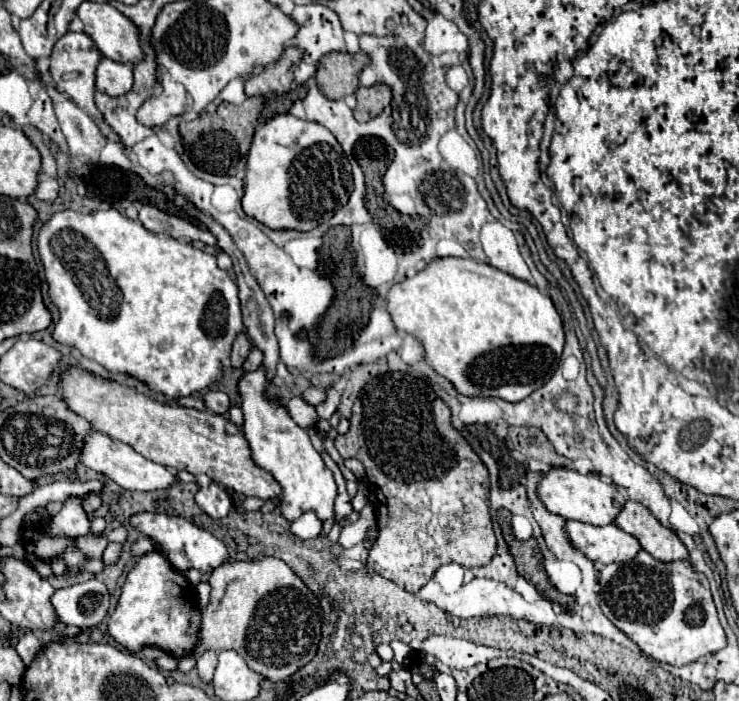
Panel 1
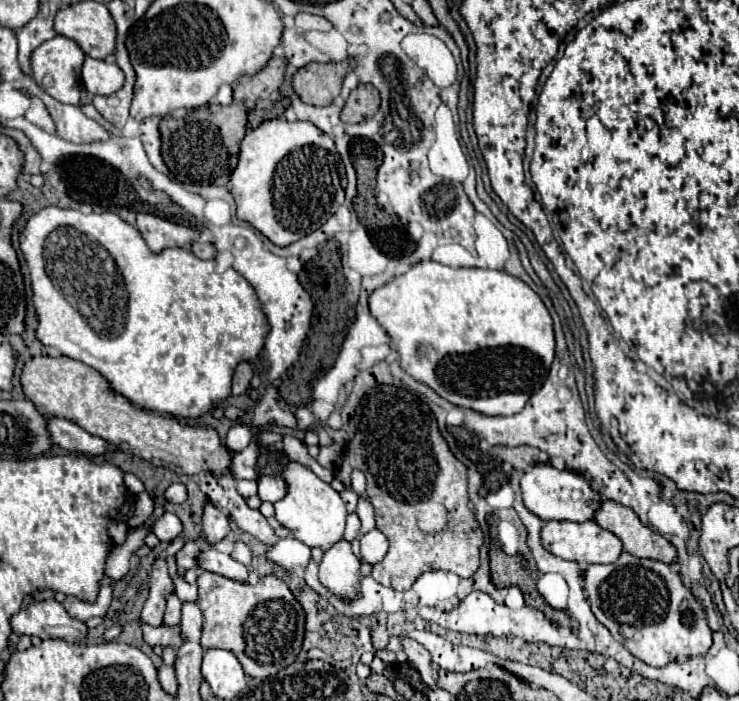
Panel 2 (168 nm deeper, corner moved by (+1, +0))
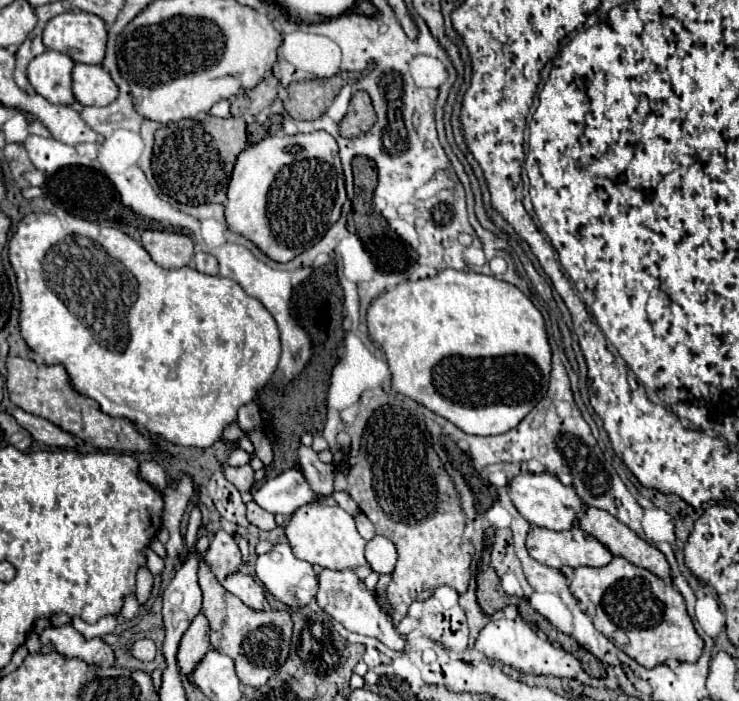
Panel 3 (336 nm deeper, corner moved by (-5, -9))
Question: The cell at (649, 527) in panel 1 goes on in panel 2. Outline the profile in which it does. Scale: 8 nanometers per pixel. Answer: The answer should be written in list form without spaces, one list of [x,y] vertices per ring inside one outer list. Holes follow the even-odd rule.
[[[604,500],[594,520],[602,528],[614,532],[622,540],[624,550],[632,556],[662,560],[666,564],[672,564],[678,558],[678,552],[670,540],[654,532],[650,526],[644,526],[638,514],[634,514],[634,510],[622,506],[620,502]]]

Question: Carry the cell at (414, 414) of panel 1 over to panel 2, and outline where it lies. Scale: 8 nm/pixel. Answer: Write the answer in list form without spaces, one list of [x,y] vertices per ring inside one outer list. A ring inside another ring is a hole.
[[[380,384],[362,398],[356,408],[354,422],[356,436],[348,442],[344,462],[336,476],[346,486],[350,486],[350,472],[354,468],[360,468],[366,474],[366,492],[372,498],[376,528],[390,542],[384,560],[372,566],[372,578],[394,590],[410,590],[416,578],[428,570],[448,570],[460,578],[470,578],[480,566],[480,546],[484,544],[484,532],[480,530],[480,524],[470,508],[468,468],[450,452],[438,430],[432,410],[404,388]]]

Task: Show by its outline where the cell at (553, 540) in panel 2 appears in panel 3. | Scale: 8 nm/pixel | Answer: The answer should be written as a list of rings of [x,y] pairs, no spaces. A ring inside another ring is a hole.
[[[530,527],[528,537],[526,537],[526,549],[528,549],[532,559],[536,559],[538,563],[556,567],[556,569],[564,569],[564,567],[574,569],[574,567],[580,567],[580,565],[602,567],[602,565],[608,565],[612,561],[612,553],[600,541],[596,541],[592,535],[584,533],[580,527],[572,527],[572,529],[566,529],[566,531]]]

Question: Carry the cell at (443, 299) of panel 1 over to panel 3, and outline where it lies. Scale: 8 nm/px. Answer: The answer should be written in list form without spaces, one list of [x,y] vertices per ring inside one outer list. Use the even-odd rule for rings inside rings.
[[[446,269],[428,279],[404,281],[372,301],[366,323],[370,339],[384,349],[392,371],[392,389],[448,419],[468,435],[502,435],[510,431],[548,389],[552,353],[544,319],[520,289],[496,277]]]

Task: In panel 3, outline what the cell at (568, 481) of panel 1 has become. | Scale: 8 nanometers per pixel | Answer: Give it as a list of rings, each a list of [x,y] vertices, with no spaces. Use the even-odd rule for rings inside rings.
[[[524,473],[524,475],[516,475],[510,483],[510,501],[514,503],[514,507],[518,509],[518,513],[532,525],[538,527],[546,527],[546,529],[554,529],[554,531],[564,531],[570,529],[576,519],[580,519],[584,515],[584,503],[580,501],[580,497],[576,495],[574,487],[566,487],[560,483],[558,477],[548,475],[548,473]]]

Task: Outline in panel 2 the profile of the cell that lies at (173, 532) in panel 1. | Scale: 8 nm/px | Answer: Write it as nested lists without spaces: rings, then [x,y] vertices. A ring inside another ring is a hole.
[[[206,546],[206,550],[202,550],[202,554],[198,556],[198,568],[232,578],[232,580],[240,580],[240,582],[248,580],[248,568],[244,564],[236,562],[230,554],[218,552],[210,546]]]

